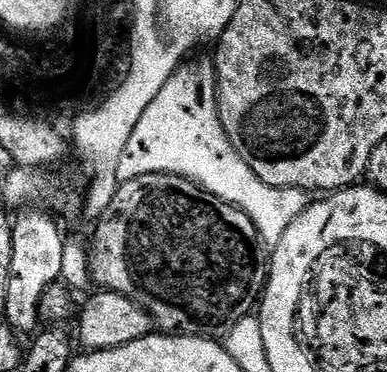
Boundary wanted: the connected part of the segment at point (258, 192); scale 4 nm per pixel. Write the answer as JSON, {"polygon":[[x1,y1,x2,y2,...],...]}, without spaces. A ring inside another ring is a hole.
{"polygon":[[211,58,195,59,177,67,175,73,162,85,154,101,150,101,138,125,134,125,134,133,130,133,130,141,126,141,126,149,122,149,122,157,118,161,118,181,122,184,150,173,180,175,183,179,190,179,204,190,214,193,214,197,234,205,239,211,245,211,250,221,254,221,261,240,265,244,274,245,292,222,308,208,309,192,297,187,266,185,266,181,259,179,254,169,242,161,230,137,226,137,226,129,222,129,220,110,216,104,216,64]]}

